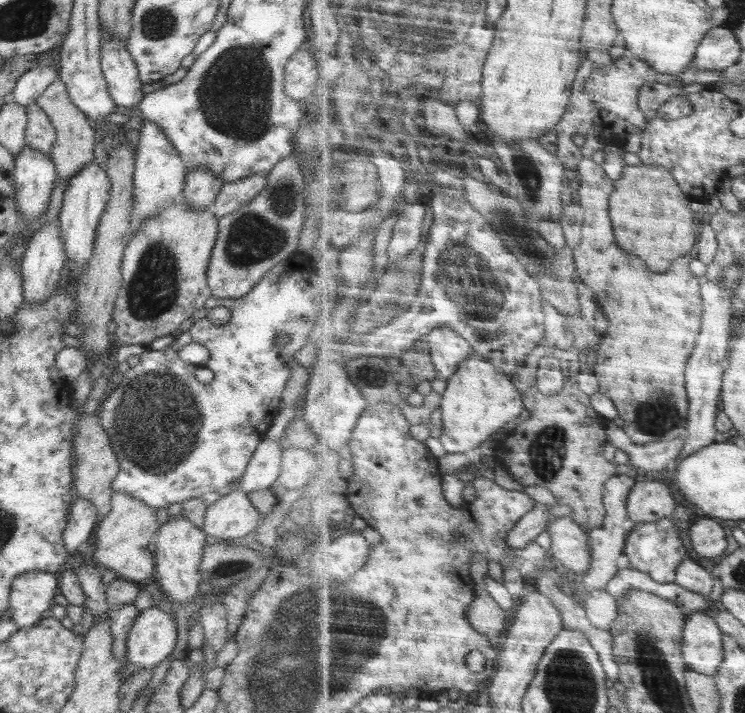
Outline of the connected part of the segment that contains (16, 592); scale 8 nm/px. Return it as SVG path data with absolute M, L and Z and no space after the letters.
M25 572L19 574L10 588L10 608L6 617L13 620L19 629L27 629L36 625L45 615L49 614L54 605L54 596L59 591L58 574L49 572Z

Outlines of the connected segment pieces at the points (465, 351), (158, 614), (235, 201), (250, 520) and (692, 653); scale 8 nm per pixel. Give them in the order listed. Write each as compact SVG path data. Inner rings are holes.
M436 328L428 334L428 342L434 353L434 366L438 370L436 380L447 383L475 352L473 345L452 328Z
M152 606L139 612L126 641L128 662L142 668L158 666L177 646L177 624L173 617Z
M264 173L223 183L223 188L214 200L214 204L208 209L217 219L226 216L258 196L266 183Z
M239 488L207 506L202 529L210 540L242 539L257 528L260 515L248 495Z
M703 612L688 616L683 651L689 669L715 676L726 658L724 638L725 632L712 616Z

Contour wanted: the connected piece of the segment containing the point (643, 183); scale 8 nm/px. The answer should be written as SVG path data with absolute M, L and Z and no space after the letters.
M640 163L625 168L622 180L617 180L618 192L612 196L614 226L618 240L626 252L642 256L654 272L672 268L672 262L690 254L699 242L696 234L696 214L690 208L690 198L682 192L674 173L662 165Z

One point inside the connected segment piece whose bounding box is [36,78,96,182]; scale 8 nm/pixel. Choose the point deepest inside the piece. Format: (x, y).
(73, 149)

